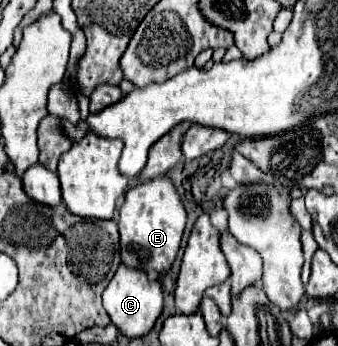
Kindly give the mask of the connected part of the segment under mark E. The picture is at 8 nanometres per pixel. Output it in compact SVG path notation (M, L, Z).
M167 175L139 183L127 191L125 203L119 209L119 233L121 233L121 261L129 267L143 269L147 273L163 273L173 265L181 247L187 213L183 201Z

